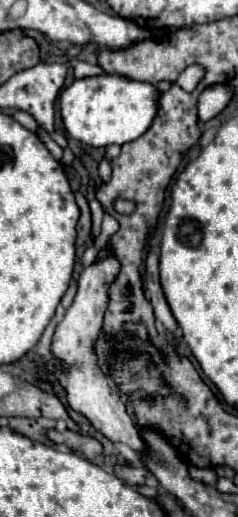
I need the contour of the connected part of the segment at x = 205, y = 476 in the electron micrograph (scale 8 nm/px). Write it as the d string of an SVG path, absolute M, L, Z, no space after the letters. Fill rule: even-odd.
M190 466L190 474L192 474L192 478L196 478L204 484L216 484L216 474L214 474L212 468L194 468L194 466Z

